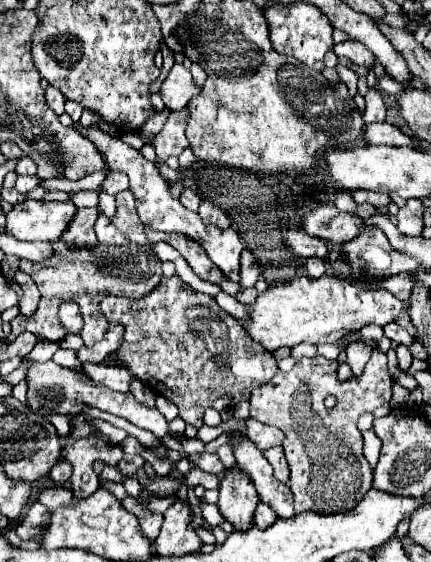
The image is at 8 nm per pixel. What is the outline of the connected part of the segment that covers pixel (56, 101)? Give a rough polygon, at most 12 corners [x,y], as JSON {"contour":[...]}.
{"contour":[[46,88],[46,104],[60,116],[64,114],[66,96],[54,88]]}

